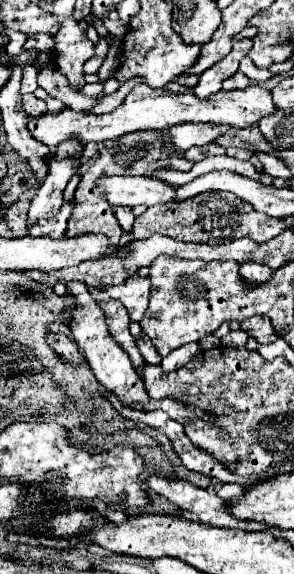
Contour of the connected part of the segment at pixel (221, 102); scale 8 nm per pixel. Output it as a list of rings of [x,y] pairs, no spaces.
[[[139,84],[127,94],[123,104],[117,106],[113,112],[91,114],[91,112],[75,112],[71,108],[65,108],[59,114],[43,112],[37,118],[33,116],[27,118],[29,120],[27,130],[37,142],[49,148],[57,148],[65,140],[79,140],[81,144],[105,142],[109,138],[119,138],[123,134],[137,132],[137,130],[163,132],[183,122],[213,122],[213,124],[229,124],[235,128],[245,128],[245,126],[257,124],[263,116],[269,116],[273,112],[275,108],[273,108],[271,92],[267,88],[261,88],[259,84],[249,84],[243,90],[229,90],[229,92],[221,90],[209,96],[207,100],[199,100],[191,92],[169,92],[165,88],[155,90],[155,88],[149,88],[147,84]]]

